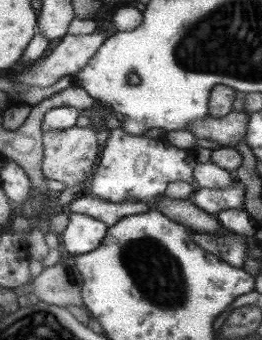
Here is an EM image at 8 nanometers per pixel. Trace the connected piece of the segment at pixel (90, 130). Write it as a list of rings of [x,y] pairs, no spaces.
[[[95,124],[81,128],[71,127],[64,130],[51,129],[42,133],[43,160],[41,171],[43,176],[51,180],[58,180],[67,184],[67,187],[83,185],[84,180],[91,172],[91,166],[99,154],[99,142],[97,142],[97,132]]]

